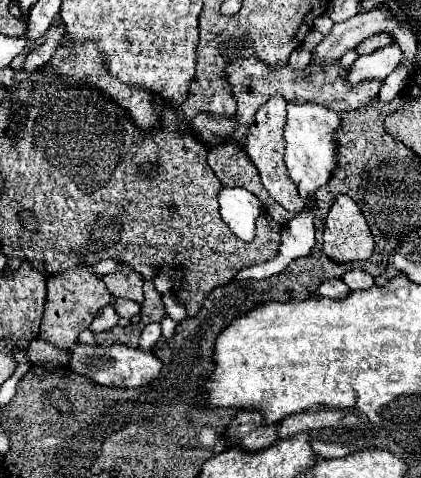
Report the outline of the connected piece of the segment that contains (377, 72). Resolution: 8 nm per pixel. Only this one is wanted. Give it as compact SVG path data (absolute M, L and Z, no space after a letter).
M394 41L392 45L386 45L370 55L362 55L358 57L352 65L350 65L350 75L348 79L352 81L352 85L366 81L366 79L386 79L400 63L404 61L404 53L398 47L398 43Z

